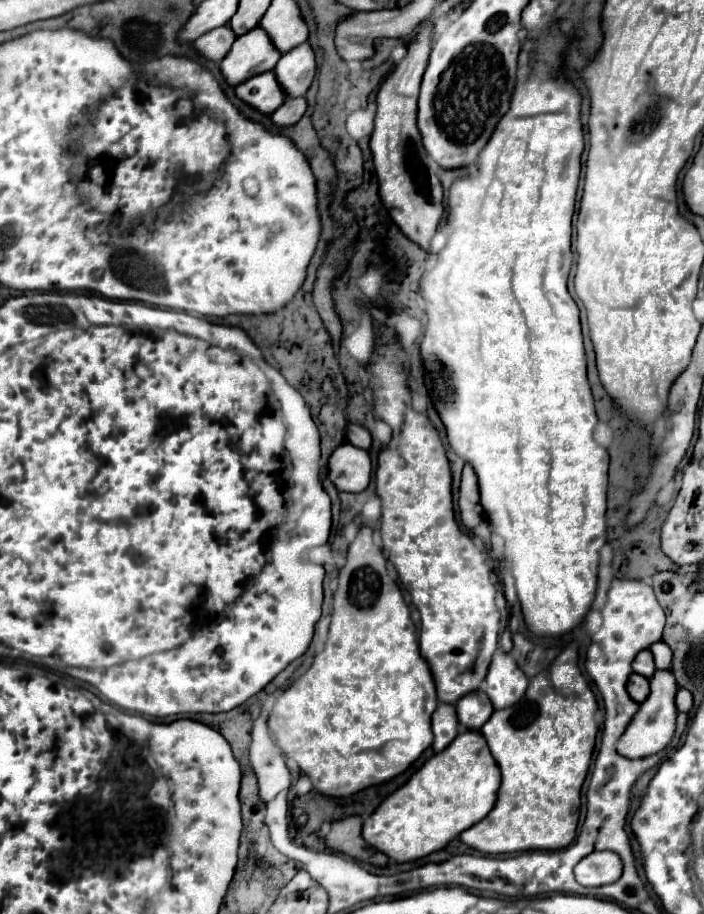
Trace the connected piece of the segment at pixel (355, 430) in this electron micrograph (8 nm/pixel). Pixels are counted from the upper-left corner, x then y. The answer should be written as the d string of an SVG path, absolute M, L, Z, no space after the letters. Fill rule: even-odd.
M348 424L346 426L346 442L358 446L358 448L364 448L368 450L372 440L370 440L370 432L364 428L364 426L358 426L358 424Z

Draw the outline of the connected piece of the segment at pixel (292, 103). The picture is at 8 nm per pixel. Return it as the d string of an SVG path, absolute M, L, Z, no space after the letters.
M304 98L284 100L284 104L270 116L270 120L272 120L274 126L284 128L284 126L296 124L296 122L302 118L304 112L306 112L306 100L304 100Z

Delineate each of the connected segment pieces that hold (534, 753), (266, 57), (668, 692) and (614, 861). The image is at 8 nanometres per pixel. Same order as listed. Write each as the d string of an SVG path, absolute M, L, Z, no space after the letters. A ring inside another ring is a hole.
M570 644L562 650L554 662L536 674L524 698L504 710L494 710L494 716L480 728L484 734L494 760L502 770L502 786L498 792L496 806L490 814L474 824L472 828L462 832L462 842L470 848L486 852L486 854L512 854L524 850L560 850L566 848L576 836L578 812L580 812L580 790L584 778L590 768L598 726L594 714L598 710L598 702L590 692L586 678L578 668L578 644Z
M254 28L234 40L230 52L220 62L220 72L226 84L234 88L252 76L274 70L278 60L280 54L274 52L274 46L266 40L266 34L260 28Z
M656 672L650 678L650 696L648 700L644 700L638 708L638 712L634 714L634 718L630 720L630 724L626 726L624 734L618 738L616 742L616 750L618 754L622 754L624 758L646 758L652 754L662 752L674 738L674 730L676 730L676 704L674 704L674 696L678 692L678 684L672 676L672 672Z
M594 852L582 858L576 868L576 880L582 886L604 886L612 884L622 876L622 858L614 852Z

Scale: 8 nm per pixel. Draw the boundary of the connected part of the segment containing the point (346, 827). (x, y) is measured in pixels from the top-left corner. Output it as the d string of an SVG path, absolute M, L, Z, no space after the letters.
M348 816L332 822L332 828L326 836L326 844L338 852L344 852L356 860L386 866L388 856L376 848L370 848L362 838L362 816Z

